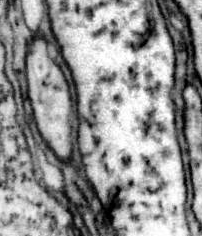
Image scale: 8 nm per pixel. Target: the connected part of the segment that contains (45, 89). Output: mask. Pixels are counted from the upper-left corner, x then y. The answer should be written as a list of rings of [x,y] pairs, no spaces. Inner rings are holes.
[[[35,37],[33,43],[29,45],[29,55],[27,55],[27,83],[29,83],[29,99],[33,105],[33,115],[39,127],[39,133],[43,141],[49,145],[49,149],[65,163],[71,161],[71,95],[67,81],[57,67],[57,63],[49,57],[47,53],[47,43],[41,37]]]

